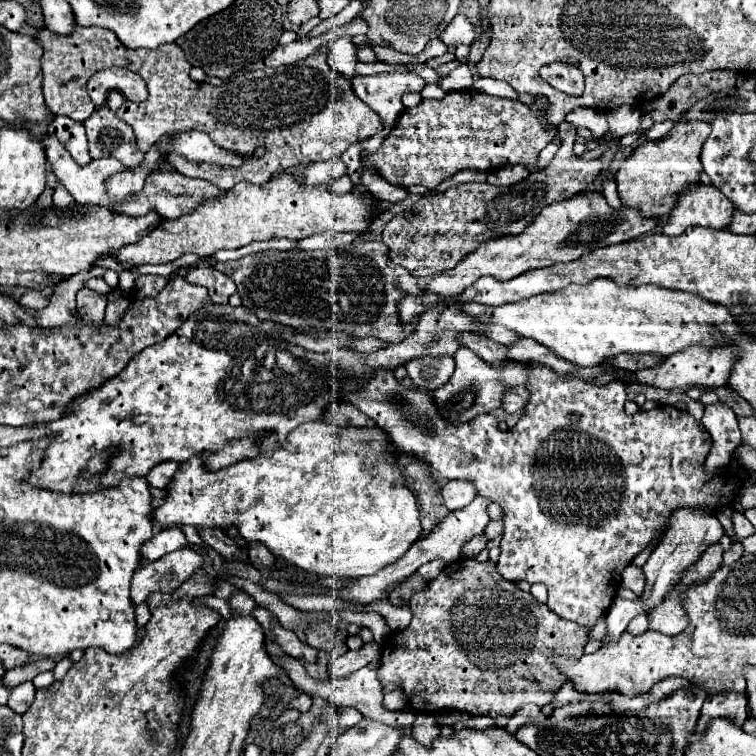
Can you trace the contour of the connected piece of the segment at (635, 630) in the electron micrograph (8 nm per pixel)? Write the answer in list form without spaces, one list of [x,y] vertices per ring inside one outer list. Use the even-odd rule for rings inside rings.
[[[646,614],[634,616],[632,622],[628,624],[628,632],[630,632],[630,634],[642,634],[644,630],[648,630],[648,616],[646,616]]]

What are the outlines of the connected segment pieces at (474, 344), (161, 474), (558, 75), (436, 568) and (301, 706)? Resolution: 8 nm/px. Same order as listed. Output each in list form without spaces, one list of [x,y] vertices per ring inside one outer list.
[[[464,334],[460,340],[464,346],[468,346],[470,350],[474,350],[484,362],[492,364],[492,366],[502,366],[504,362],[508,362],[508,348],[504,344],[498,344],[494,340],[484,340],[482,336],[476,334]]]
[[[162,462],[162,464],[158,464],[154,470],[150,470],[146,474],[148,484],[154,486],[154,488],[166,488],[170,484],[174,472],[178,470],[178,466],[180,466],[178,462]]]
[[[552,62],[546,64],[540,70],[540,76],[544,82],[548,82],[552,88],[562,90],[570,96],[580,96],[584,92],[585,78],[578,66],[564,64],[564,62]]]
[[[432,560],[430,564],[424,564],[422,568],[418,568],[418,574],[420,574],[422,578],[426,578],[426,580],[434,580],[444,566],[446,566],[446,564],[442,564],[440,560]]]
[[[300,694],[300,696],[292,698],[292,700],[290,700],[290,704],[288,704],[288,708],[290,708],[290,710],[298,710],[300,714],[302,714],[302,712],[308,712],[308,710],[310,710],[310,706],[312,706],[312,698],[310,698],[308,694]]]

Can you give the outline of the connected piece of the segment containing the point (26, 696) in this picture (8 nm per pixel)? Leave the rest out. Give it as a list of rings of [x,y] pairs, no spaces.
[[[24,682],[24,684],[16,686],[16,688],[10,692],[8,706],[14,708],[18,714],[24,714],[26,708],[30,708],[30,704],[32,704],[32,700],[34,700],[34,692],[36,692],[36,687],[32,682]]]

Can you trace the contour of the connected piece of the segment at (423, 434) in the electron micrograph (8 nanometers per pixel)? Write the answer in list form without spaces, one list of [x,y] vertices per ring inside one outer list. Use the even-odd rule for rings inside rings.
[[[522,362],[522,366],[526,370],[530,370],[530,380],[526,382],[526,388],[530,392],[530,400],[528,400],[528,404],[524,408],[524,414],[518,420],[518,424],[508,431],[501,431],[498,428],[497,419],[490,413],[476,416],[472,422],[466,422],[466,424],[446,424],[440,418],[438,408],[436,408],[436,404],[432,400],[432,394],[428,390],[420,390],[420,388],[418,390],[408,390],[394,378],[392,372],[378,372],[376,378],[362,384],[362,388],[364,388],[362,392],[348,394],[344,400],[354,404],[368,418],[372,418],[376,422],[376,426],[380,426],[388,434],[394,448],[414,452],[420,460],[430,464],[440,476],[444,476],[448,480],[460,480],[460,478],[470,480],[476,486],[478,494],[490,498],[492,502],[498,502],[504,510],[504,536],[502,536],[502,542],[500,542],[502,552],[500,552],[500,560],[496,564],[498,574],[508,582],[526,580],[530,584],[536,584],[536,582],[544,584],[548,588],[548,608],[552,612],[556,612],[560,618],[574,620],[582,628],[590,630],[608,612],[608,608],[610,608],[610,604],[616,596],[622,570],[632,562],[634,556],[638,556],[646,546],[650,546],[654,540],[658,540],[662,536],[662,532],[668,528],[668,518],[672,516],[672,512],[678,510],[678,508],[702,508],[708,514],[714,514],[714,516],[720,514],[724,510],[724,502],[730,504],[736,498],[738,490],[744,484],[744,478],[748,476],[748,470],[746,470],[746,466],[742,464],[740,456],[734,450],[726,468],[720,468],[716,472],[706,472],[704,462],[708,458],[712,442],[708,438],[704,438],[702,426],[686,410],[680,410],[676,406],[658,406],[654,410],[638,410],[634,416],[626,416],[624,414],[626,392],[624,392],[622,382],[614,382],[614,384],[606,384],[606,386],[592,386],[592,384],[588,384],[584,380],[578,380],[578,378],[558,380],[558,376],[552,372],[552,368],[548,368],[544,364],[538,364],[538,362]],[[570,414],[576,414],[580,418],[570,420]]]

